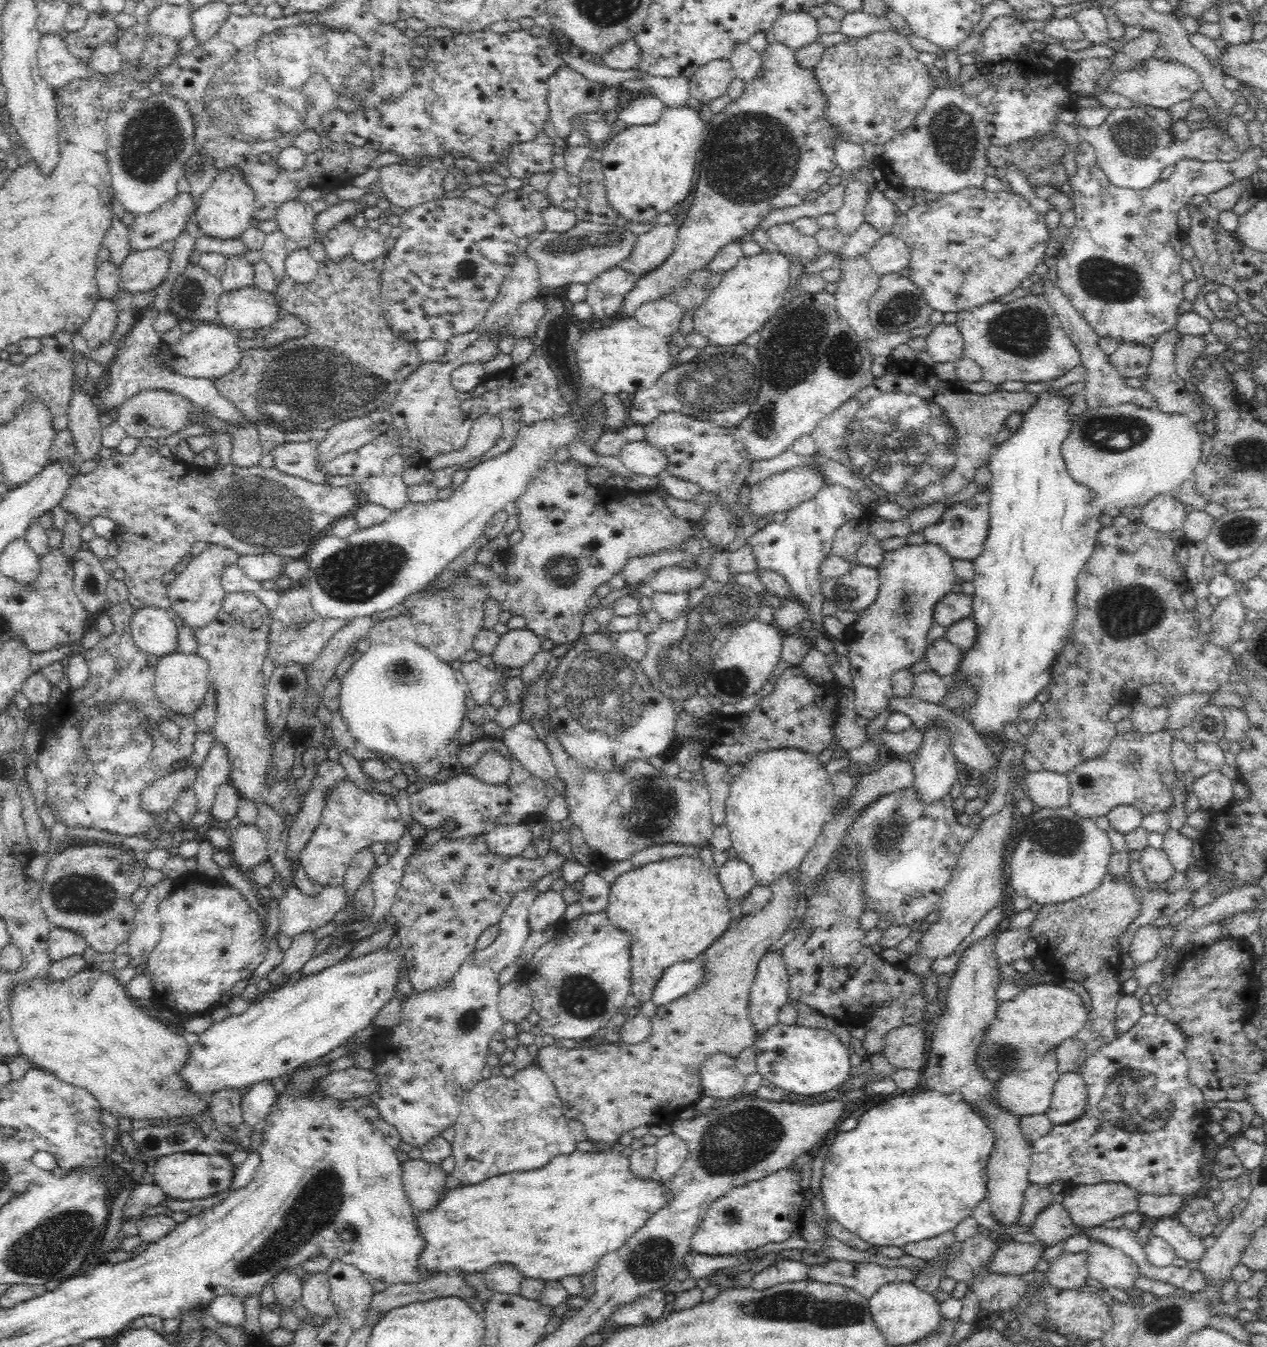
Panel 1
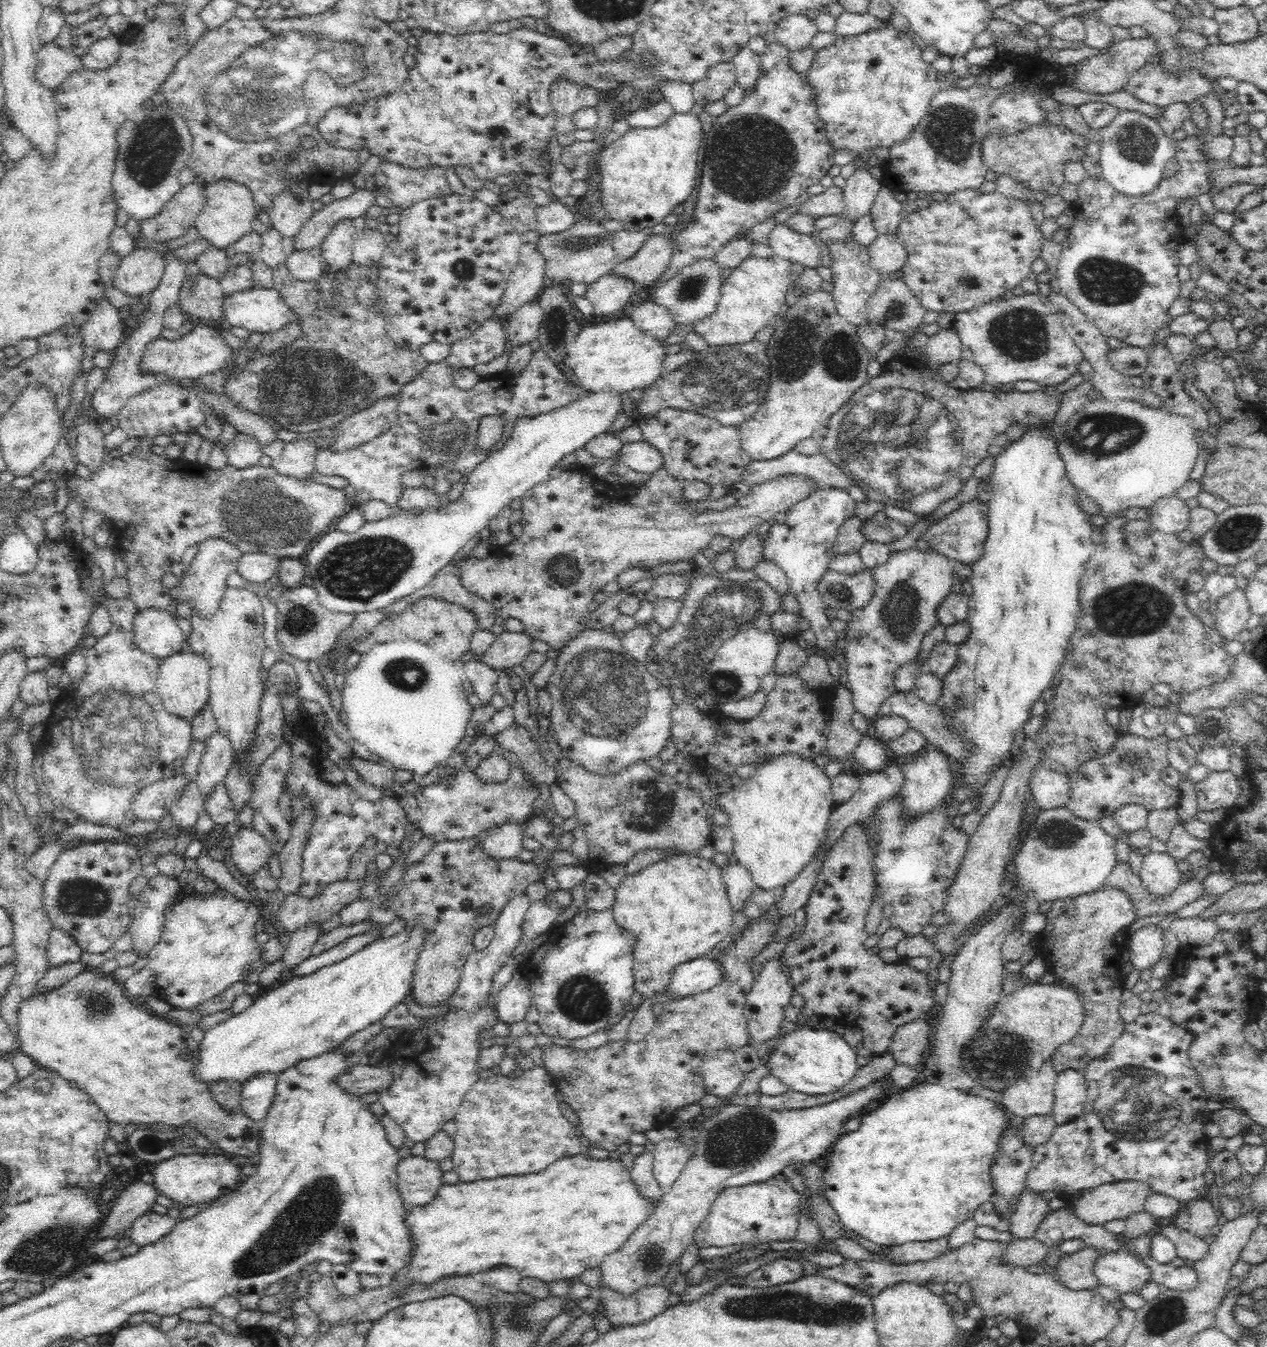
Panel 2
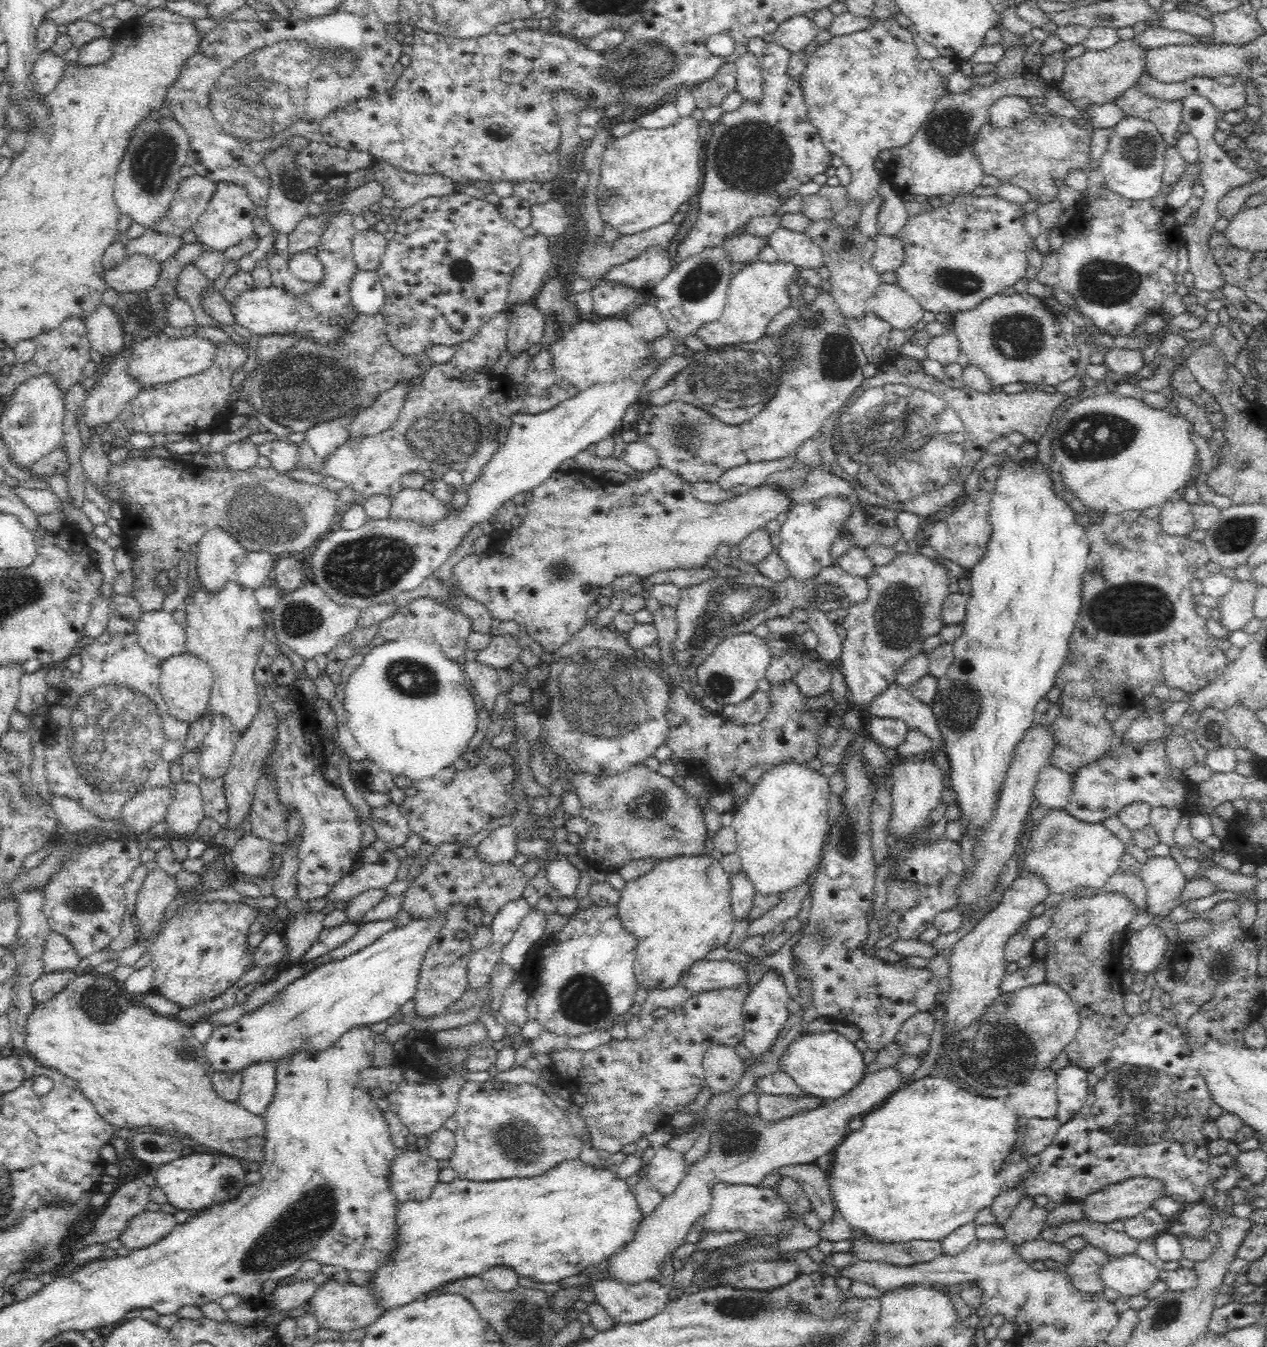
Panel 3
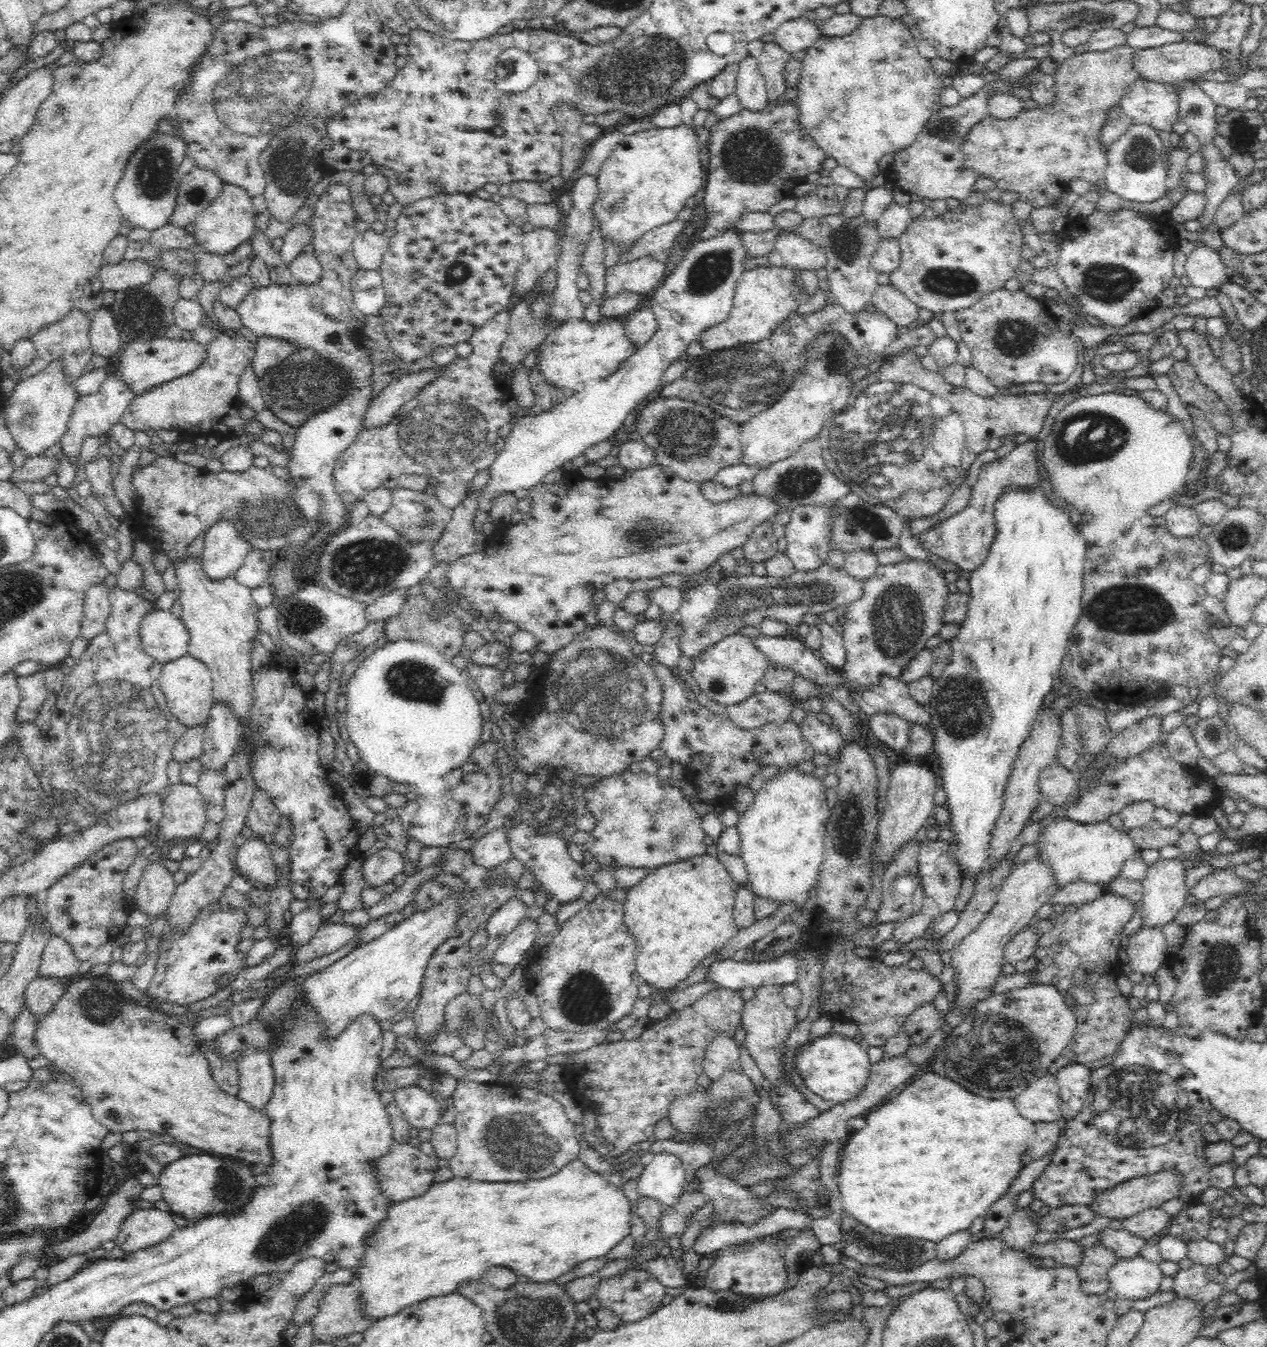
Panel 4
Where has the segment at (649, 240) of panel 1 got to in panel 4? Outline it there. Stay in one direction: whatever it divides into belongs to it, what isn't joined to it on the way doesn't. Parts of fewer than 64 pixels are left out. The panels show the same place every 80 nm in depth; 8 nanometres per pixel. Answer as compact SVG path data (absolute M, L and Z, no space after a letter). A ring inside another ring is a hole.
M652 256L618 263L605 272L605 294L613 297L626 290L641 296L650 294L666 274L666 265Z

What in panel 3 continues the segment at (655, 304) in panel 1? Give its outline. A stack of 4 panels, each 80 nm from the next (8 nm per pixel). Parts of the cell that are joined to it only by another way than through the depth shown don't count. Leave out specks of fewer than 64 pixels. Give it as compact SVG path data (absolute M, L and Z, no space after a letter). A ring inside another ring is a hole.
M647 302L633 311L626 319L638 336L645 341L654 341L658 336L664 336L668 332L668 327L660 311Z

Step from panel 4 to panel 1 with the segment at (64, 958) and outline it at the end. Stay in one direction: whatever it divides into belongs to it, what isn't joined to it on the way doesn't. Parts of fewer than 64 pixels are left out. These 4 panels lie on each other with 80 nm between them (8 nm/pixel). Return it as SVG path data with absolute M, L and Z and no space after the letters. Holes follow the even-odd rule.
M51 926L47 942L49 959L51 962L74 956L84 952L88 946L86 939L80 933L72 932L65 928Z

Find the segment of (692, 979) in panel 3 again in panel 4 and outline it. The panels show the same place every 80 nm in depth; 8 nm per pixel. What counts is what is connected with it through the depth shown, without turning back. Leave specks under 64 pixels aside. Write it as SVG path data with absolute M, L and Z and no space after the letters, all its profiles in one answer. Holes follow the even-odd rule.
M787 952L770 961L747 961L745 958L720 959L708 968L705 978L718 989L740 991L743 988L757 989L762 985L788 985L796 980L799 961L793 952Z

